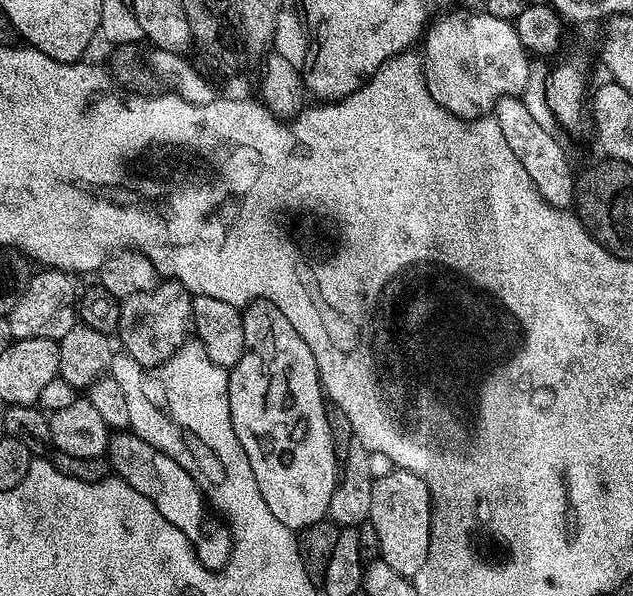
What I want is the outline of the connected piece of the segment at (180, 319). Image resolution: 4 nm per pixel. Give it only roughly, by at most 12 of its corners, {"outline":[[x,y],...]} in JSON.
{"outline":[[173,281],[121,300],[116,335],[147,369],[194,330]]}

